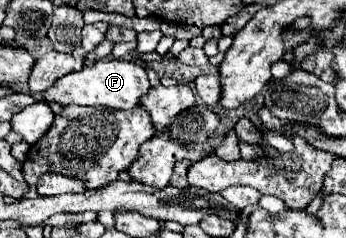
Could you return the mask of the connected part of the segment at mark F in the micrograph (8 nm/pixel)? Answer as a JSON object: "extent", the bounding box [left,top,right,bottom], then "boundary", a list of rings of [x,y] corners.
{"extent":[44,59,150,109],"boundary":[[[102,59],[86,63],[80,71],[68,73],[58,79],[46,93],[44,101],[56,101],[60,105],[102,105],[110,109],[132,109],[138,105],[140,97],[150,89],[144,67],[126,59]]]}

